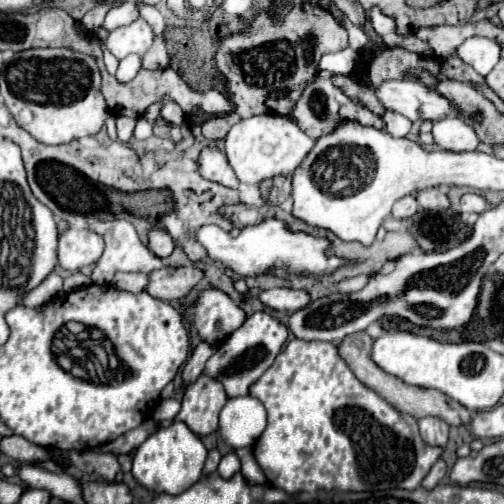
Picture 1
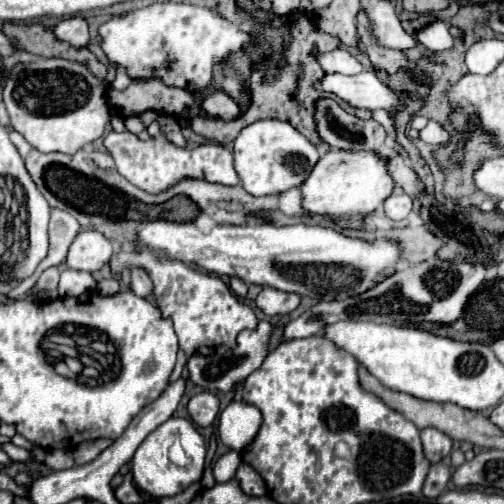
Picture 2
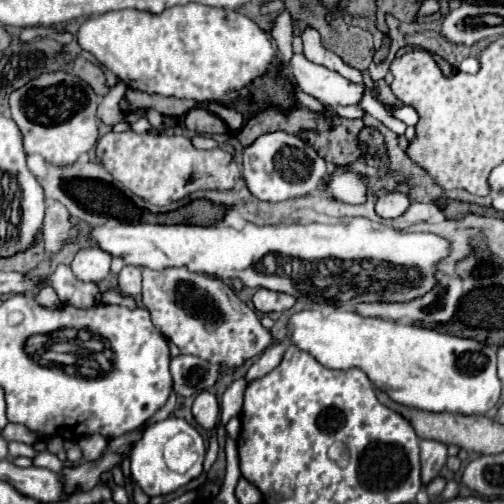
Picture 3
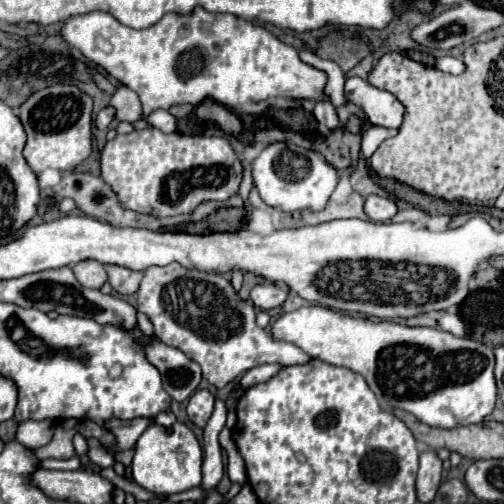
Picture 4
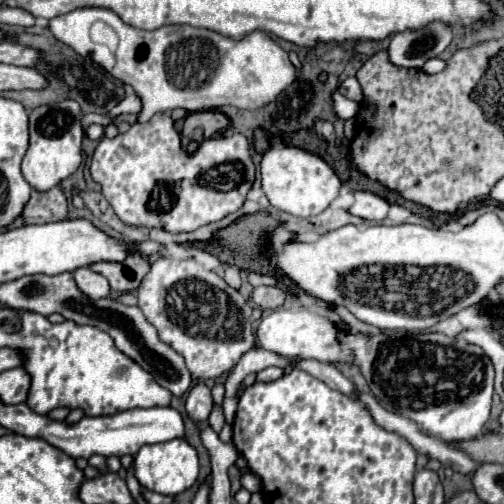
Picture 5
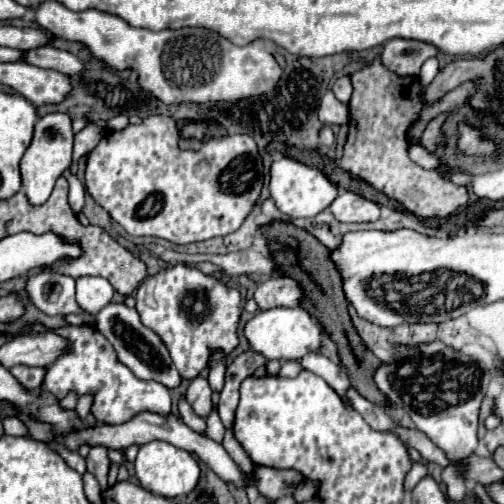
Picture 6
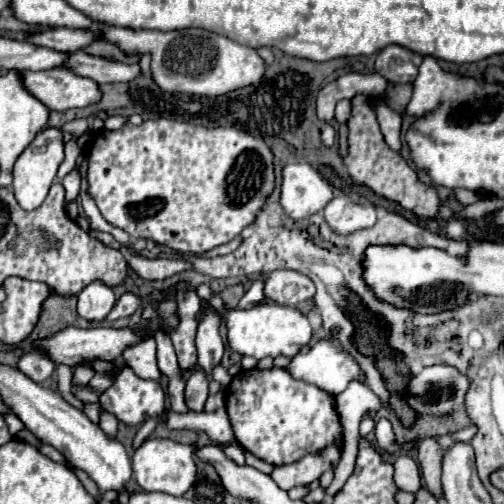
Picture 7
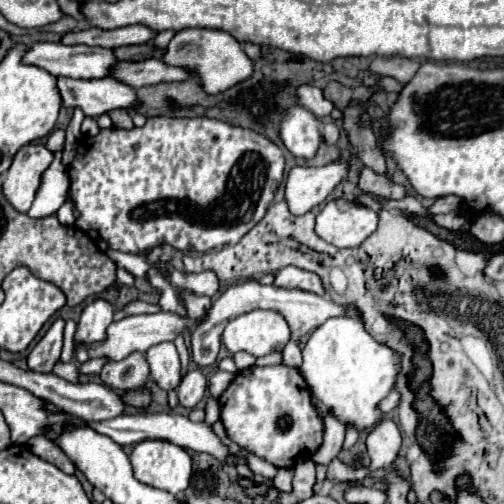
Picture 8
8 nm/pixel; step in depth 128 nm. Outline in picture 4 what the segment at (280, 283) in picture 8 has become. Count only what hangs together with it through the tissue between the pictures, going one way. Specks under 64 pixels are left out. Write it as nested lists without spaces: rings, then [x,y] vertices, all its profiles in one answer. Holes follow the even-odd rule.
[[[258,284],[252,288],[250,298],[256,308],[272,310],[272,308],[278,308],[284,304],[284,300],[288,298],[288,288],[284,288],[280,284]]]

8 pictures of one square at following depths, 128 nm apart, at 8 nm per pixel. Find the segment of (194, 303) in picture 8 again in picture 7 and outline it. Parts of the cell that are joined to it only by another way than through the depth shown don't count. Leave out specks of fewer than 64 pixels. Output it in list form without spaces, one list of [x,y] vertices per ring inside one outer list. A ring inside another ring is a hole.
[[[206,310],[200,326],[198,326],[198,334],[196,334],[196,348],[198,348],[198,364],[202,368],[202,372],[206,372],[206,376],[212,374],[214,366],[220,364],[222,354],[224,354],[224,344],[220,338],[220,318],[218,314]]]

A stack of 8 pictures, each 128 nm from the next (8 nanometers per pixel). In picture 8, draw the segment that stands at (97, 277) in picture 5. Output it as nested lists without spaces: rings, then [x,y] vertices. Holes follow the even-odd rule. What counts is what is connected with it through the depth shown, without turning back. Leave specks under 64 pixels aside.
[[[96,298],[94,302],[86,304],[80,314],[80,322],[78,322],[78,330],[76,330],[74,340],[76,342],[104,340],[106,328],[112,322],[112,316],[114,316],[114,308],[104,298]]]

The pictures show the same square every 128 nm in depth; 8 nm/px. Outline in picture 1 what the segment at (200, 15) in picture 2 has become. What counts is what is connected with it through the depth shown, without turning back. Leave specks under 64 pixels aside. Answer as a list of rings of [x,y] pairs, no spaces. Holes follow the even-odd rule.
[[[138,18],[130,26],[122,26],[122,28],[112,30],[110,36],[108,36],[108,40],[106,40],[106,48],[118,60],[122,60],[124,56],[128,56],[132,52],[136,52],[136,54],[142,56],[150,48],[152,38],[154,38],[154,34],[152,34],[150,26],[142,18]]]

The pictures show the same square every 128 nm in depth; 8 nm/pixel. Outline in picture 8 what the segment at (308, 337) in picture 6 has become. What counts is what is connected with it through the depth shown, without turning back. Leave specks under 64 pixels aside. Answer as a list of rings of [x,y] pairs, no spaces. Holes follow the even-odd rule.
[[[276,310],[246,312],[230,320],[222,334],[222,342],[232,354],[244,350],[256,358],[270,352],[282,352],[288,340],[290,326]]]

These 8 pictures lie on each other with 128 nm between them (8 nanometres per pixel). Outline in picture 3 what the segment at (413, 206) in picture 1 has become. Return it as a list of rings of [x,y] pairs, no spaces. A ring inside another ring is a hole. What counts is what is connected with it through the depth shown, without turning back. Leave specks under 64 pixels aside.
[[[390,192],[376,202],[376,214],[382,218],[398,218],[410,206],[410,200],[400,192]]]

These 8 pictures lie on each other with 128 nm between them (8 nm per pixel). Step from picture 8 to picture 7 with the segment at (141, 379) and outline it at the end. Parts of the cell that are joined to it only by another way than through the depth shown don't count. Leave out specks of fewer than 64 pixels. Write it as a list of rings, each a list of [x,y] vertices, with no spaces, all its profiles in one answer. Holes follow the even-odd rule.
[[[96,374],[96,376],[90,380],[88,386],[90,386],[94,392],[100,394],[100,392],[104,392],[106,388],[110,388],[110,384],[112,384],[112,380],[110,380],[106,374]]]

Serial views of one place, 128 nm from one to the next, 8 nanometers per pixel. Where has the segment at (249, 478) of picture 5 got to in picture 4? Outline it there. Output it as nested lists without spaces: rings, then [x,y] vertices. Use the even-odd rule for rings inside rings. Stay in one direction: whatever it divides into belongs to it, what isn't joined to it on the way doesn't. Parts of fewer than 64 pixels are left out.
[[[224,428],[224,430],[220,432],[220,446],[222,446],[222,450],[225,451],[228,457],[227,474],[230,476],[230,482],[238,482],[238,484],[246,482],[244,460],[242,460],[242,456],[240,456],[240,452],[238,452],[238,448],[236,444],[234,444],[228,428]]]

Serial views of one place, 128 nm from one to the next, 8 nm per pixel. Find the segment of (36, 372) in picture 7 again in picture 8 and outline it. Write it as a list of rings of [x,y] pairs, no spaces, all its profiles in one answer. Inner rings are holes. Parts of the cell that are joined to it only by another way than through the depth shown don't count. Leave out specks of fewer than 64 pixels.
[[[56,320],[44,338],[28,354],[28,368],[34,372],[52,372],[54,364],[60,360],[62,350],[62,332],[64,320]]]

